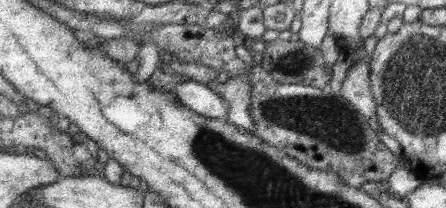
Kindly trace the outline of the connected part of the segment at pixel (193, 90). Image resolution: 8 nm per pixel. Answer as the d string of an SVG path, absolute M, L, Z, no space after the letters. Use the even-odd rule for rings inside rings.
M184 81L177 84L173 89L178 100L187 109L193 110L204 118L218 119L225 118L228 112L227 102L207 85Z

